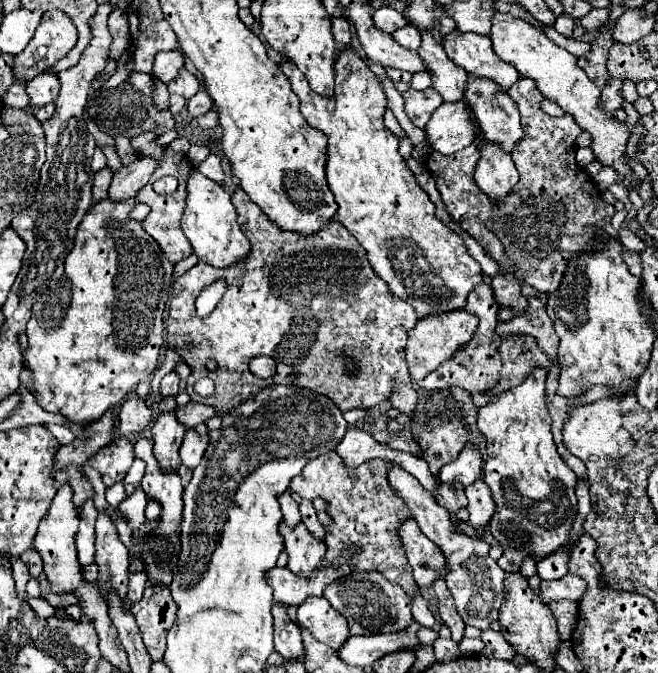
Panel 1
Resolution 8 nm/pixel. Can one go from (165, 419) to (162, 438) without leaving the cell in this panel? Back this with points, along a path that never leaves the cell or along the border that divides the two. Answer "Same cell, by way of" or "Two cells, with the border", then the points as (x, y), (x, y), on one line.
Same cell, by way of (167, 431)

